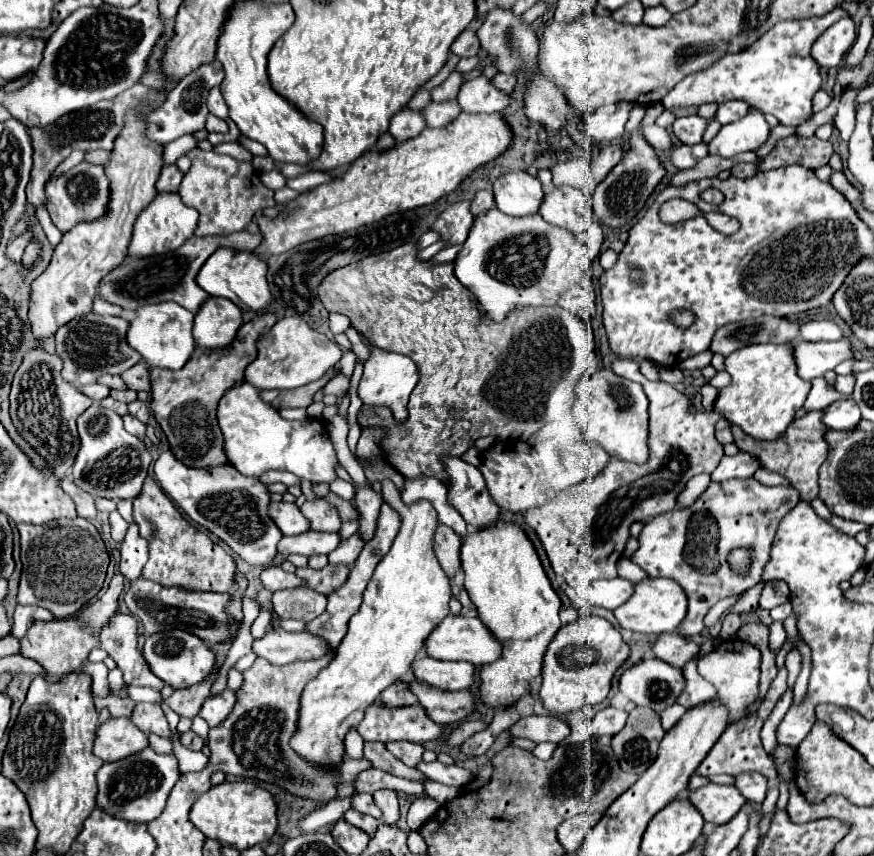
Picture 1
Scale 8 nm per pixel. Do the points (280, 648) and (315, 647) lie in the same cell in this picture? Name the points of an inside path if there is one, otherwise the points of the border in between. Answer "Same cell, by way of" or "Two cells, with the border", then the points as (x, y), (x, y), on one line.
Same cell, by way of (297, 643)

